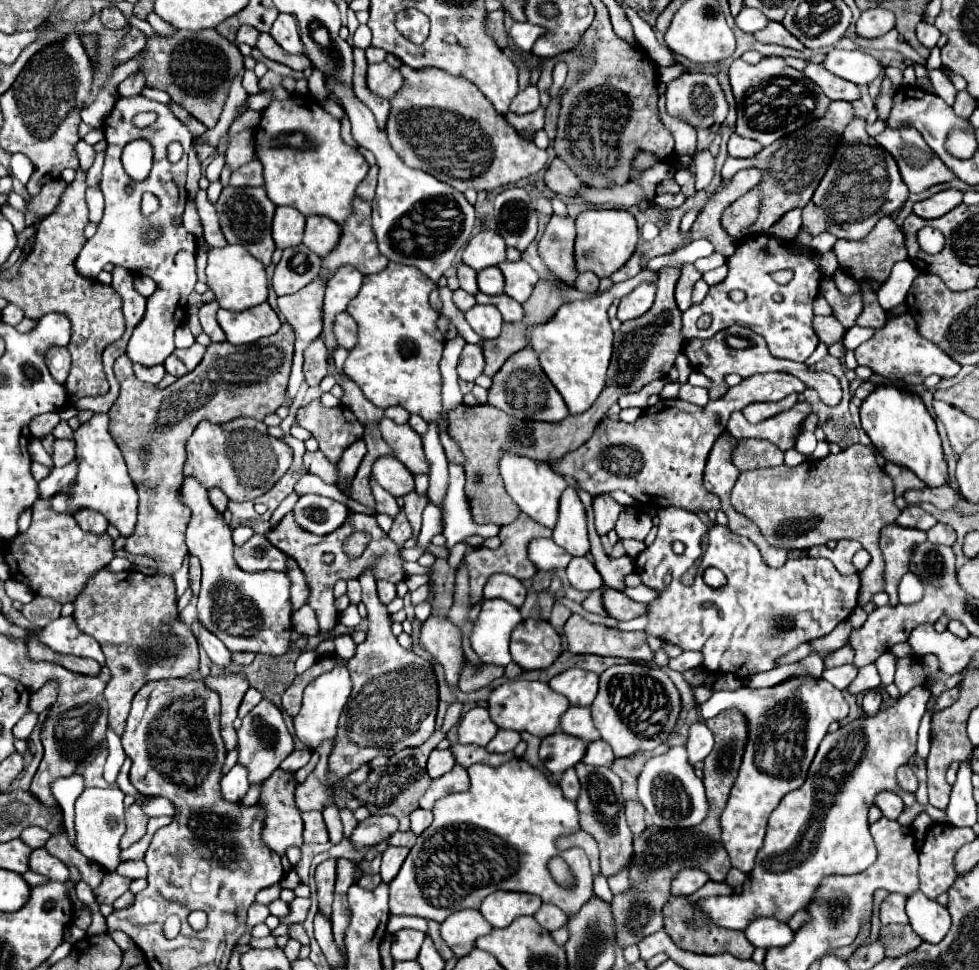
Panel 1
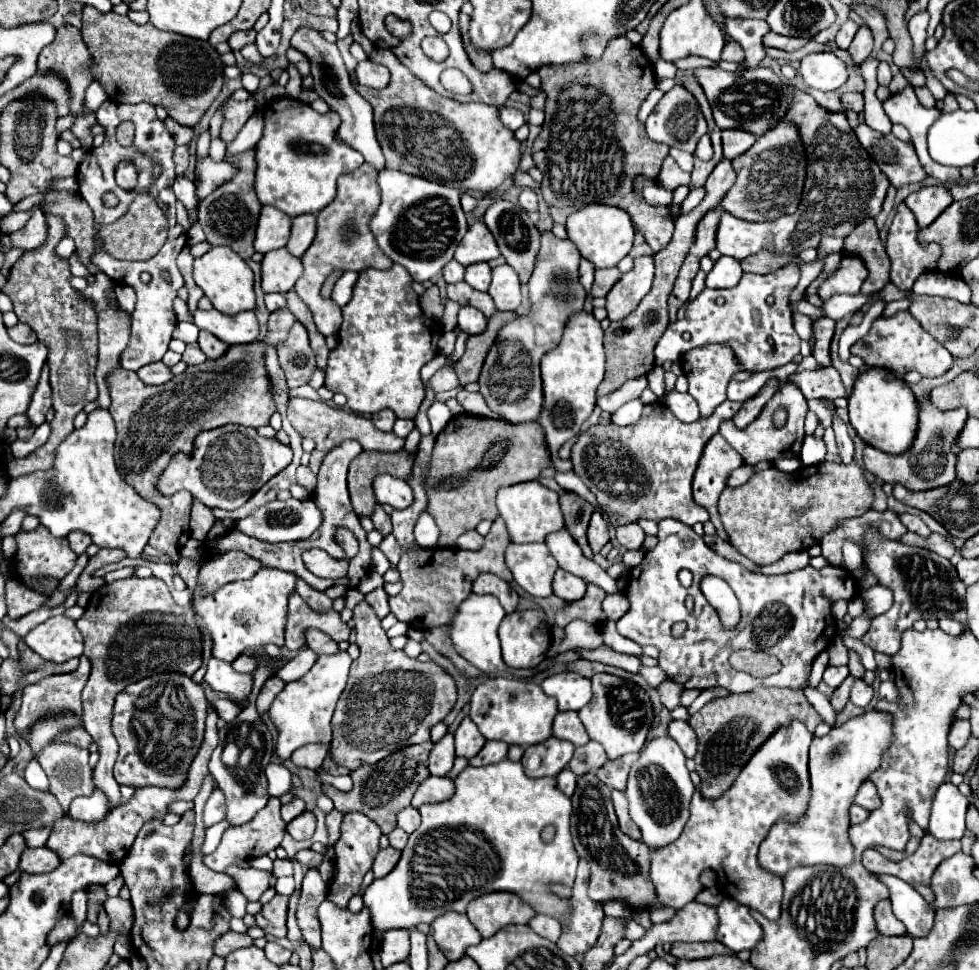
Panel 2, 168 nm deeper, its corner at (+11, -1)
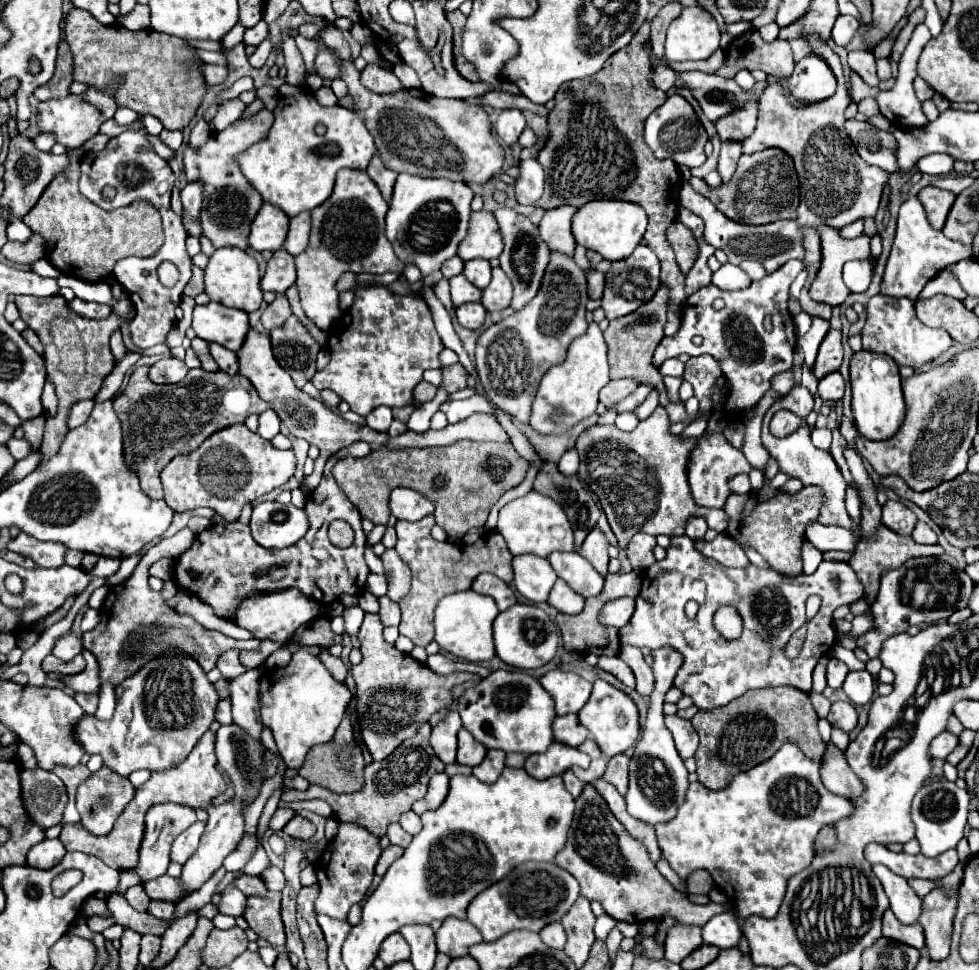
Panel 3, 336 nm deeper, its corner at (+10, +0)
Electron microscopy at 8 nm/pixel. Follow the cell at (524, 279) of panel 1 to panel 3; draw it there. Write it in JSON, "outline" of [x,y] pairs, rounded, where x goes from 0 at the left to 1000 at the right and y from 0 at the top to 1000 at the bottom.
{"outline":[[[504,276],[504,289],[502,289],[502,293],[493,299],[491,313],[493,313],[499,322],[506,322],[506,320],[520,318],[522,307],[524,307],[524,293],[522,293],[520,285],[518,285],[512,276]]]}

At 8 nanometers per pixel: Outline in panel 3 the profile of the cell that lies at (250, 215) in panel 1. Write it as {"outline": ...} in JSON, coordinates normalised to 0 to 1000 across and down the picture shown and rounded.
{"outline":[[[265,113],[254,124],[242,124],[228,136],[216,136],[213,146],[205,155],[197,155],[195,151],[191,151],[187,157],[191,186],[205,186],[209,190],[203,227],[207,233],[207,241],[218,249],[220,256],[230,254],[240,254],[246,258],[254,256],[254,235],[269,210],[269,204],[246,177],[242,169],[242,159],[250,157],[260,146],[271,144],[277,126],[279,118],[275,113]]]}

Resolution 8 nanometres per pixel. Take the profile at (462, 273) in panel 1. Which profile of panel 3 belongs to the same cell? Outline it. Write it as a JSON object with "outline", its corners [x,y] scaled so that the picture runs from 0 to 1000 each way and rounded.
{"outline":[[[469,264],[459,266],[459,270],[455,270],[455,274],[450,276],[450,280],[453,280],[453,285],[455,285],[457,289],[463,287],[463,285],[467,285],[467,282],[471,282],[471,280],[473,280],[473,268],[471,268]]]}

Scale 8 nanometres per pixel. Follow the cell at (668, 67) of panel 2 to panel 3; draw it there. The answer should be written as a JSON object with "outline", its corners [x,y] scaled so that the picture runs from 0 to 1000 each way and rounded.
{"outline":[[[694,74],[692,78],[706,91],[708,99],[714,103],[718,118],[732,126],[734,122],[751,115],[753,111],[761,109],[765,103],[775,103],[783,91],[781,85],[773,85],[769,95],[759,93],[749,80],[739,80],[732,76],[718,76],[718,74]]]}

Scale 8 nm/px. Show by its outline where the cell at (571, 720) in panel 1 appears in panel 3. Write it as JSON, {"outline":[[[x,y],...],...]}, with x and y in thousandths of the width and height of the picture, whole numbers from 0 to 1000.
{"outline":[[[589,736],[569,738],[565,742],[565,757],[567,757],[569,765],[585,769],[585,771],[602,761],[602,753],[591,744]]]}

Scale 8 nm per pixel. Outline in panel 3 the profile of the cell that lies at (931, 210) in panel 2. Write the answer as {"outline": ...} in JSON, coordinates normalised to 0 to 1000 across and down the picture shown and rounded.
{"outline":[[[945,192],[945,194],[939,196],[937,204],[945,214],[949,231],[955,237],[961,237],[963,231],[965,231],[967,219],[971,216],[971,212],[975,208],[975,200],[969,200],[965,196],[961,196],[961,194],[955,194],[955,192]]]}

